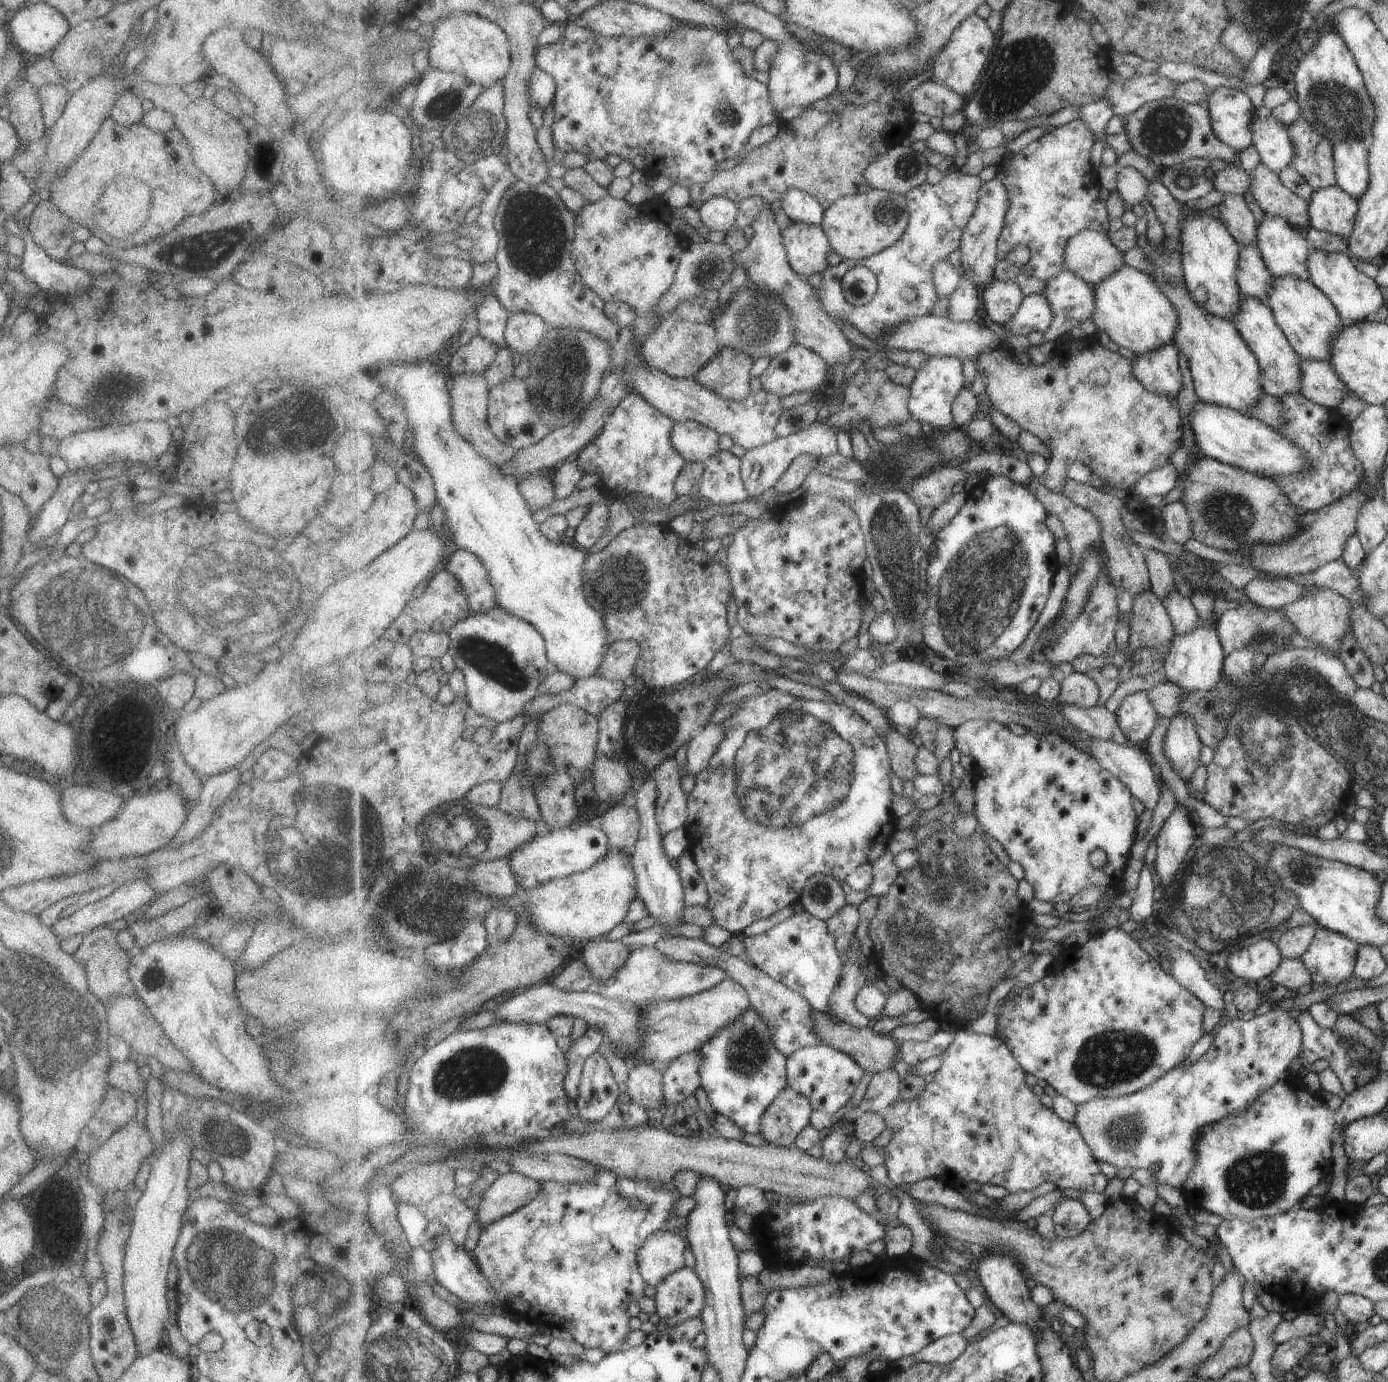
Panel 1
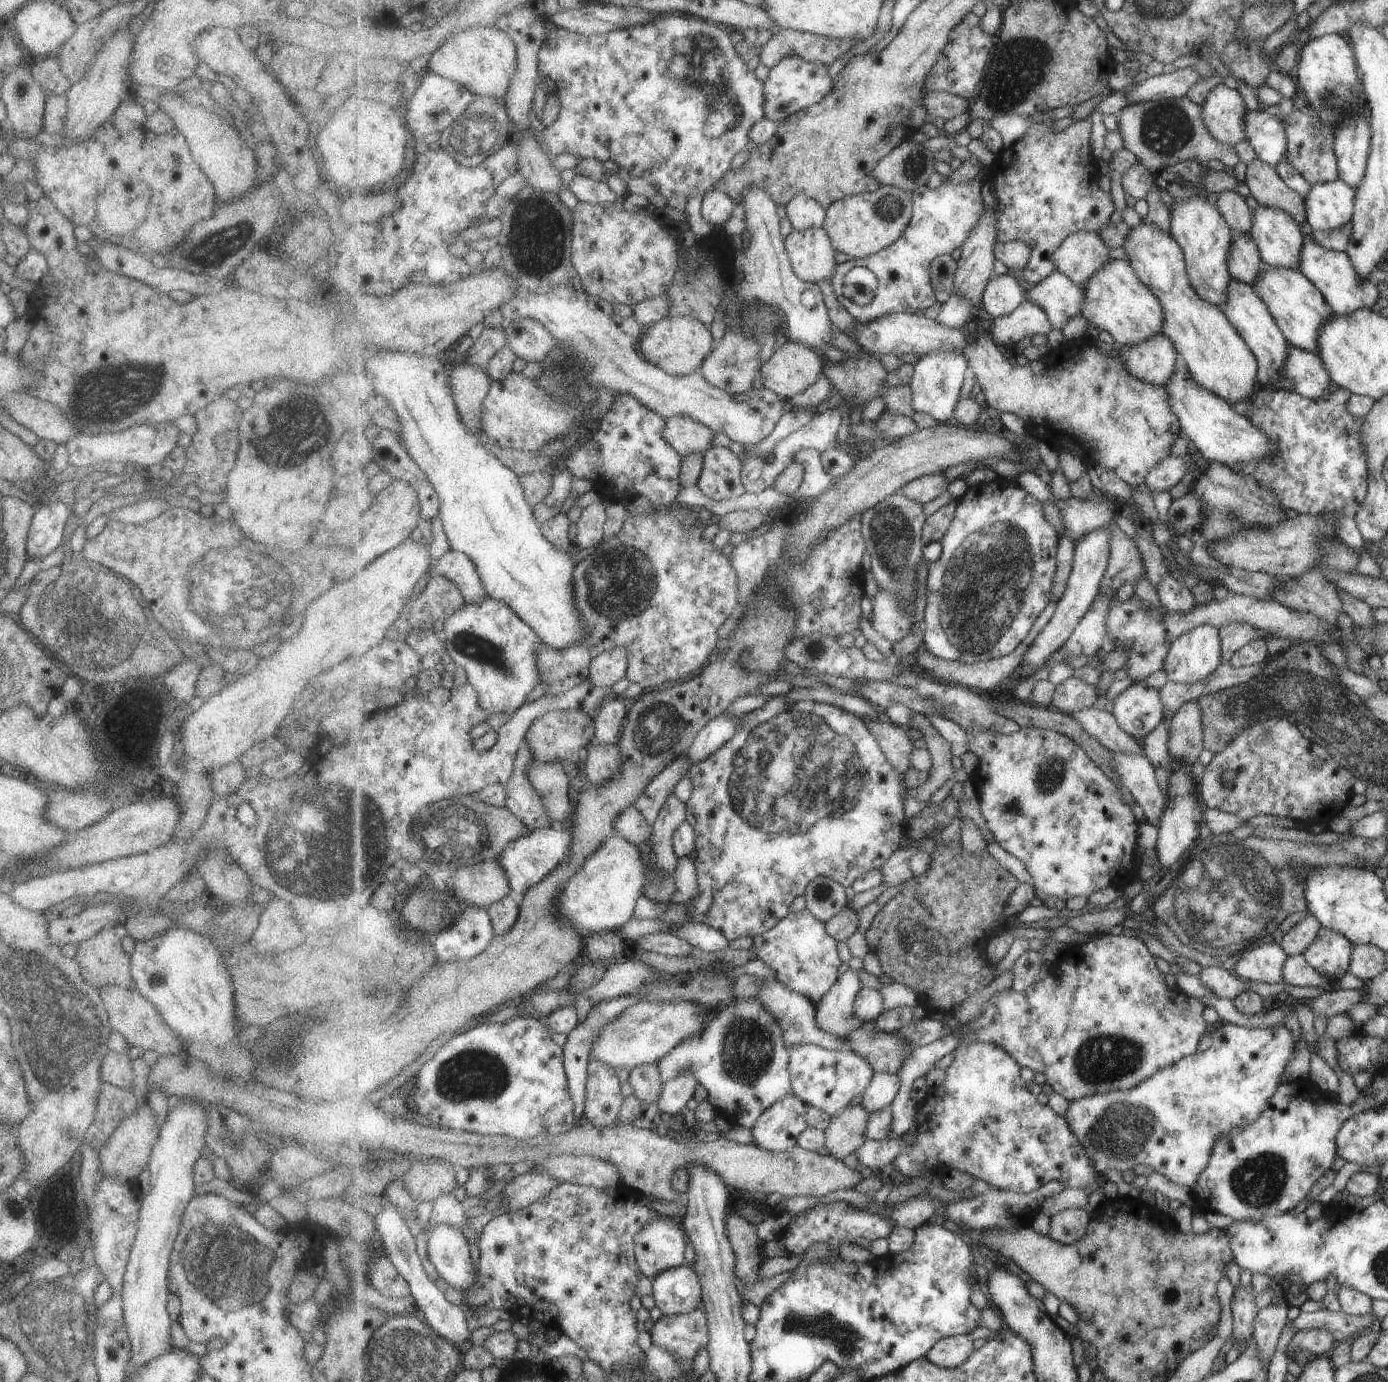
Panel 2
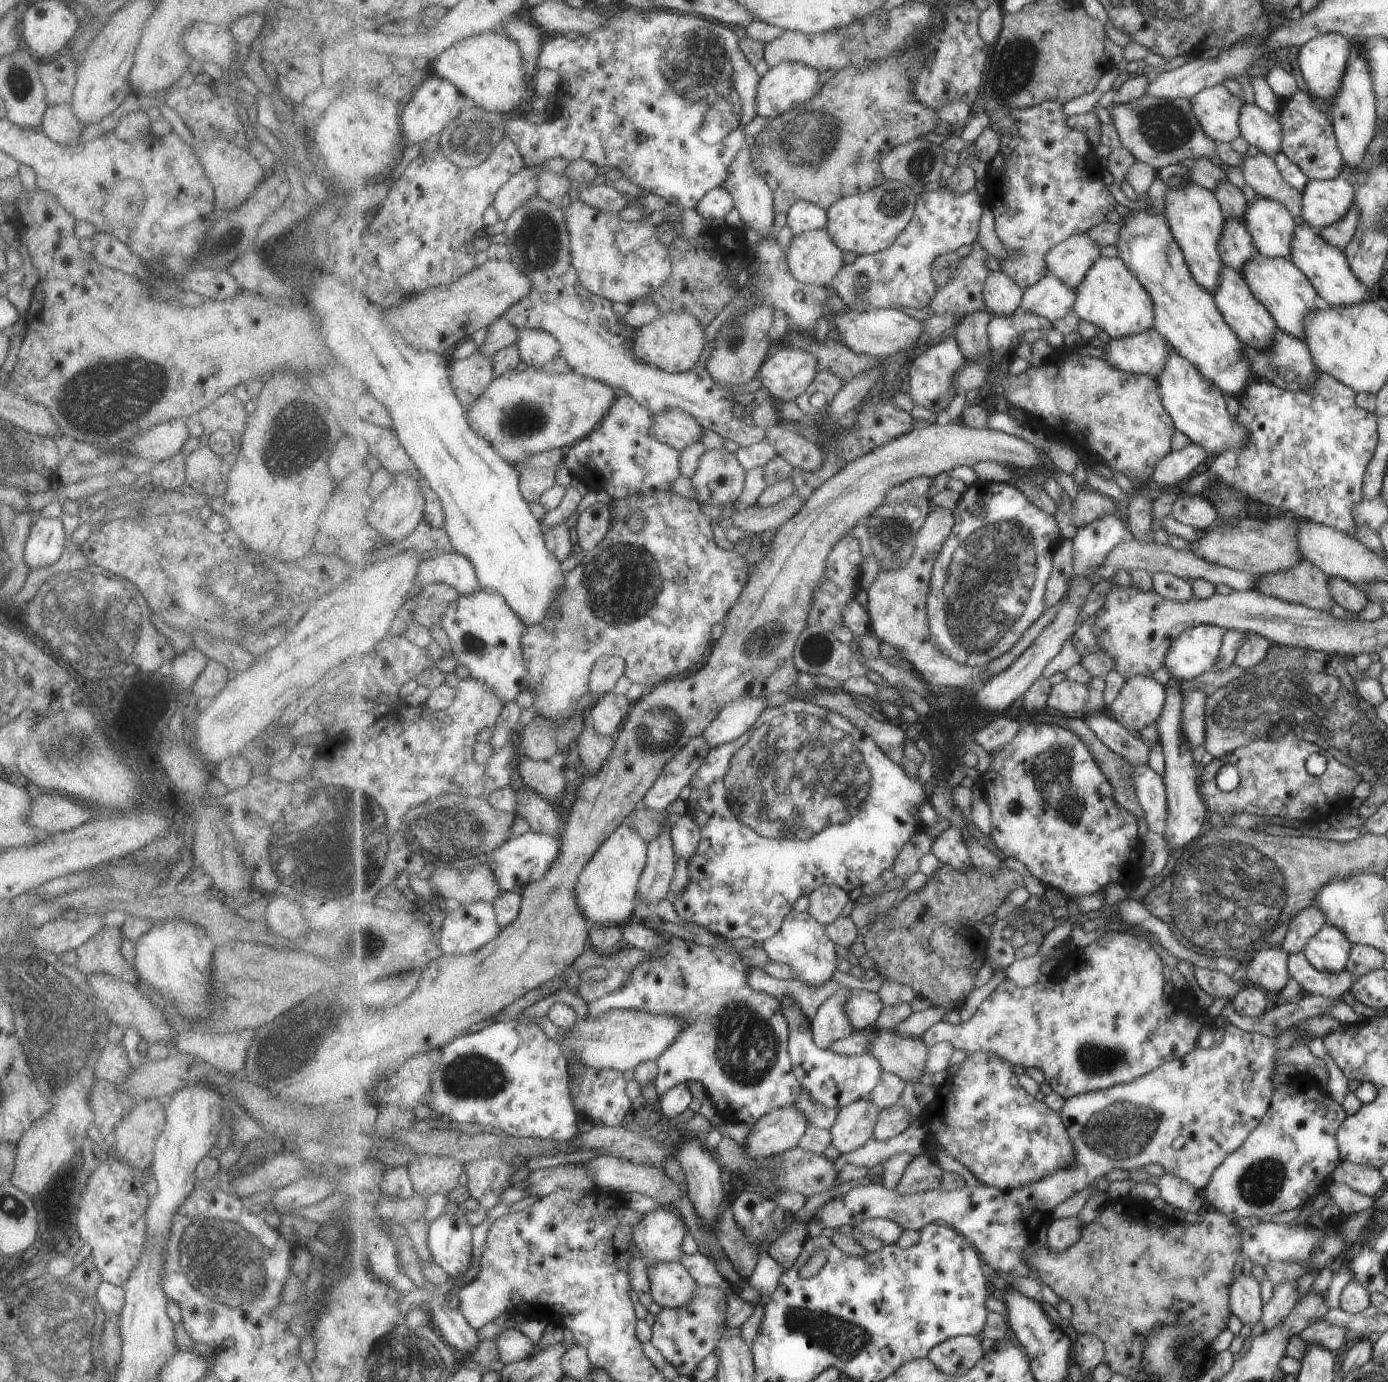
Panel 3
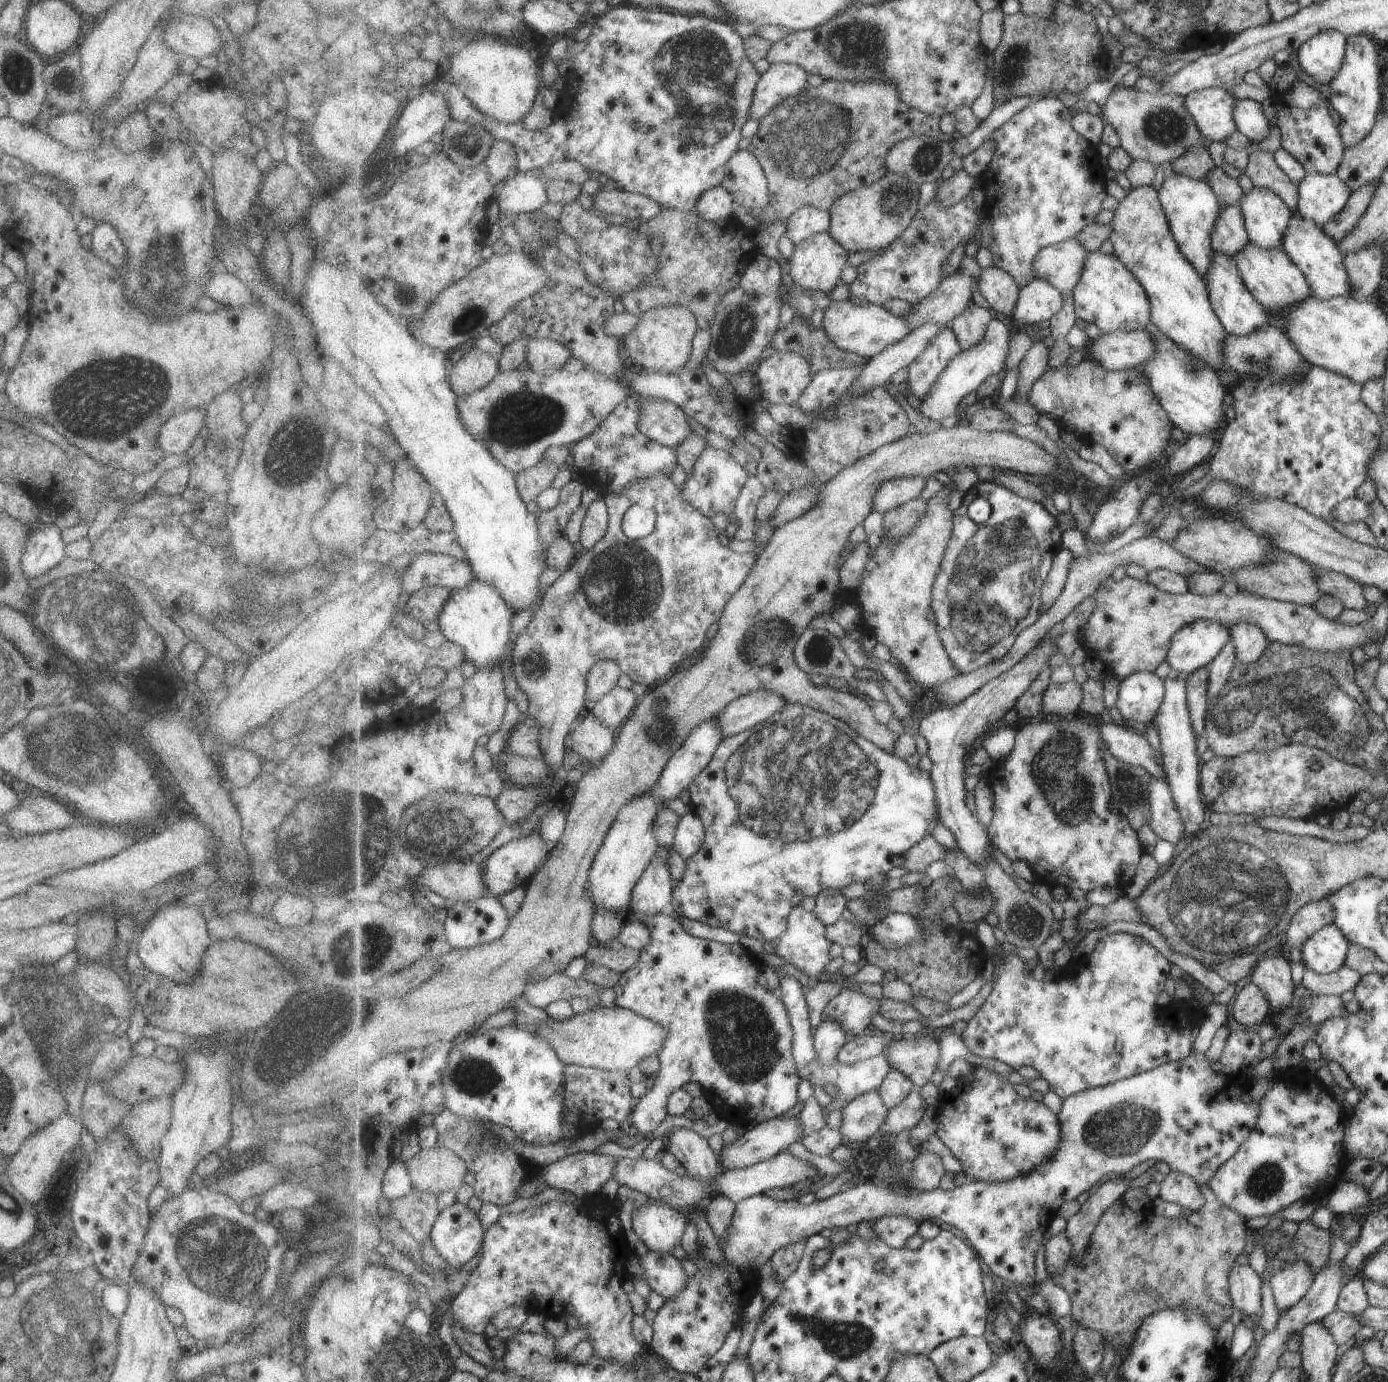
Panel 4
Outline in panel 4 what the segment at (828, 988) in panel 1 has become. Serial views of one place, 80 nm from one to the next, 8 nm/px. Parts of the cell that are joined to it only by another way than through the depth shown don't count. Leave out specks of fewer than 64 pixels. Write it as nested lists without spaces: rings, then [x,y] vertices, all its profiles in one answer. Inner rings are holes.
[[[796,907],[793,914],[789,916],[789,930],[776,939],[773,944],[777,948],[776,954],[783,956],[788,962],[800,968],[811,978],[826,972],[828,964],[832,962],[832,941],[829,939],[828,925],[816,914],[815,911]]]

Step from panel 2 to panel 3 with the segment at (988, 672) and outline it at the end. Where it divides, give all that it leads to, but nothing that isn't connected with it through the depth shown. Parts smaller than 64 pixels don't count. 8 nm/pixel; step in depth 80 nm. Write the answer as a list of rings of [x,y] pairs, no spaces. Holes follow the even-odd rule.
[[[936,507],[926,518],[926,524],[918,535],[913,559],[901,569],[879,571],[868,592],[868,612],[872,630],[882,641],[898,649],[898,655],[907,659],[916,672],[928,683],[938,686],[966,688],[978,692],[992,676],[987,672],[989,665],[970,667],[950,658],[933,641],[933,628],[929,615],[930,593],[933,590],[933,574],[939,556],[952,534],[956,520],[954,511]]]

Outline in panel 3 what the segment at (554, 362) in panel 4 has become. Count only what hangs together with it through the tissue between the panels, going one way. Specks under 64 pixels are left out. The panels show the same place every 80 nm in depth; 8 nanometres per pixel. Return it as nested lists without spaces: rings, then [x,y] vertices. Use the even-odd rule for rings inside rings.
[[[519,328],[519,333],[521,337],[518,344],[523,360],[529,367],[541,368],[554,358],[563,356],[562,343],[552,333],[532,328]]]

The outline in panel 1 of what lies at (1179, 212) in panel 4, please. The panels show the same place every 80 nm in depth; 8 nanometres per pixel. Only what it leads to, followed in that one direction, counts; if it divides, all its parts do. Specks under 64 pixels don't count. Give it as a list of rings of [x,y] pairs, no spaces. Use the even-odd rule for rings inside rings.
[[[1198,211],[1198,214],[1190,216],[1182,224],[1182,236],[1177,245],[1184,258],[1184,280],[1190,297],[1210,316],[1234,322],[1234,316],[1242,312],[1245,300],[1237,278],[1242,252],[1240,242],[1233,237],[1221,219],[1214,220],[1208,212]]]

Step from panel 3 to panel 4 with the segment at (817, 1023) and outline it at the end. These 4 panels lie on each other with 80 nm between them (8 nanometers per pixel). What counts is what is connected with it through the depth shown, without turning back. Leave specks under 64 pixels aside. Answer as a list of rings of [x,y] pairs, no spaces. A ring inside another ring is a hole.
[[[828,1019],[815,1034],[815,1047],[818,1058],[826,1065],[839,1061],[843,1046],[853,1037],[838,1021]]]

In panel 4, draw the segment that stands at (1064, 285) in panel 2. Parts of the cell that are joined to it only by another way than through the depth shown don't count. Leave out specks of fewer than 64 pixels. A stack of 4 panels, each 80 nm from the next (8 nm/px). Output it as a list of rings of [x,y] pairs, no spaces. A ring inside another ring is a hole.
[[[1036,278],[1022,289],[1013,318],[1022,329],[1044,320],[1051,321],[1064,308],[1068,295],[1074,297],[1074,292],[1062,292],[1048,281]]]

